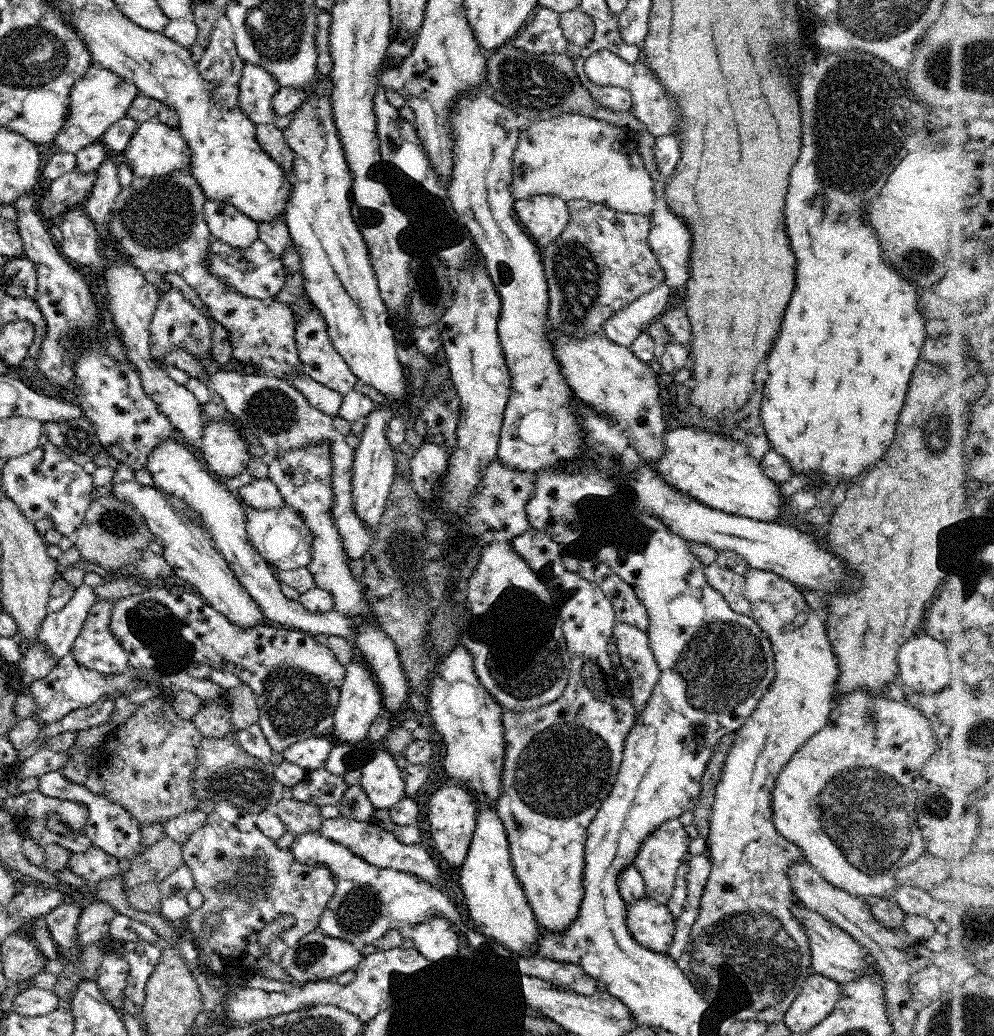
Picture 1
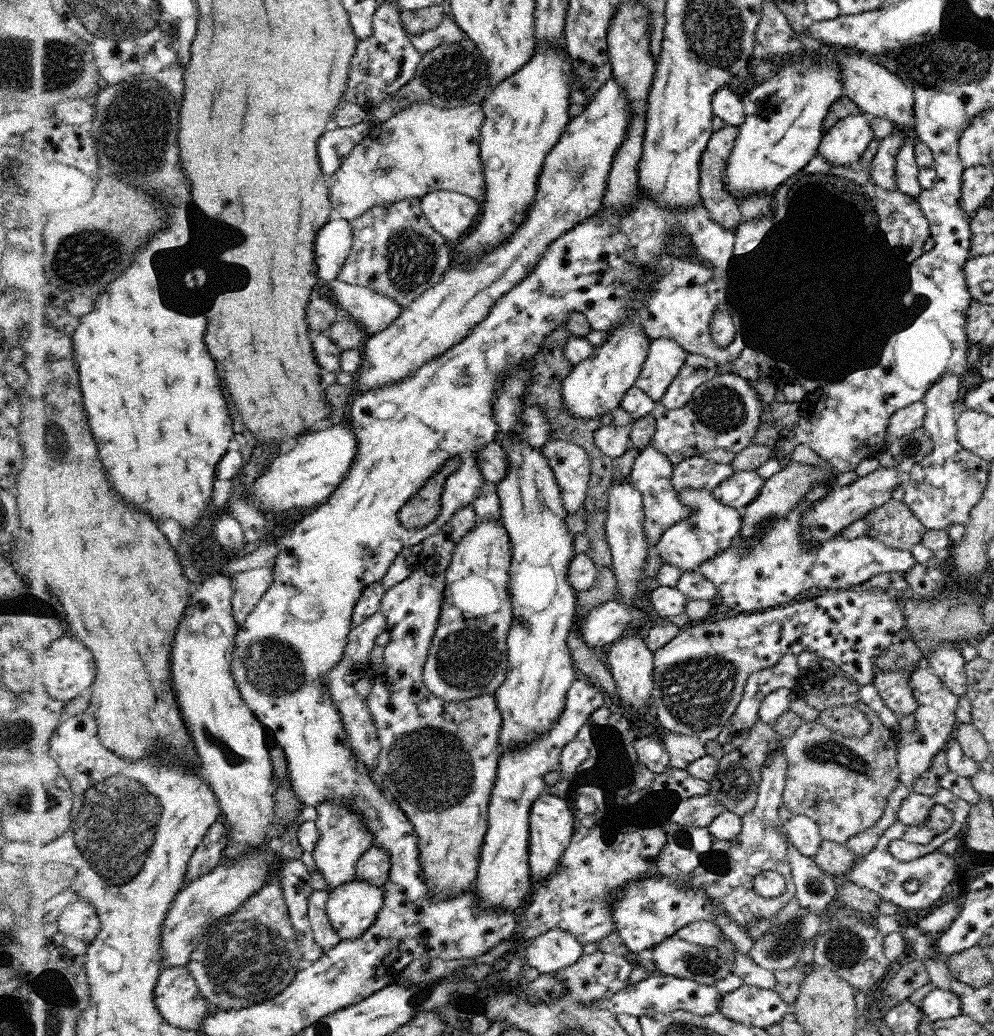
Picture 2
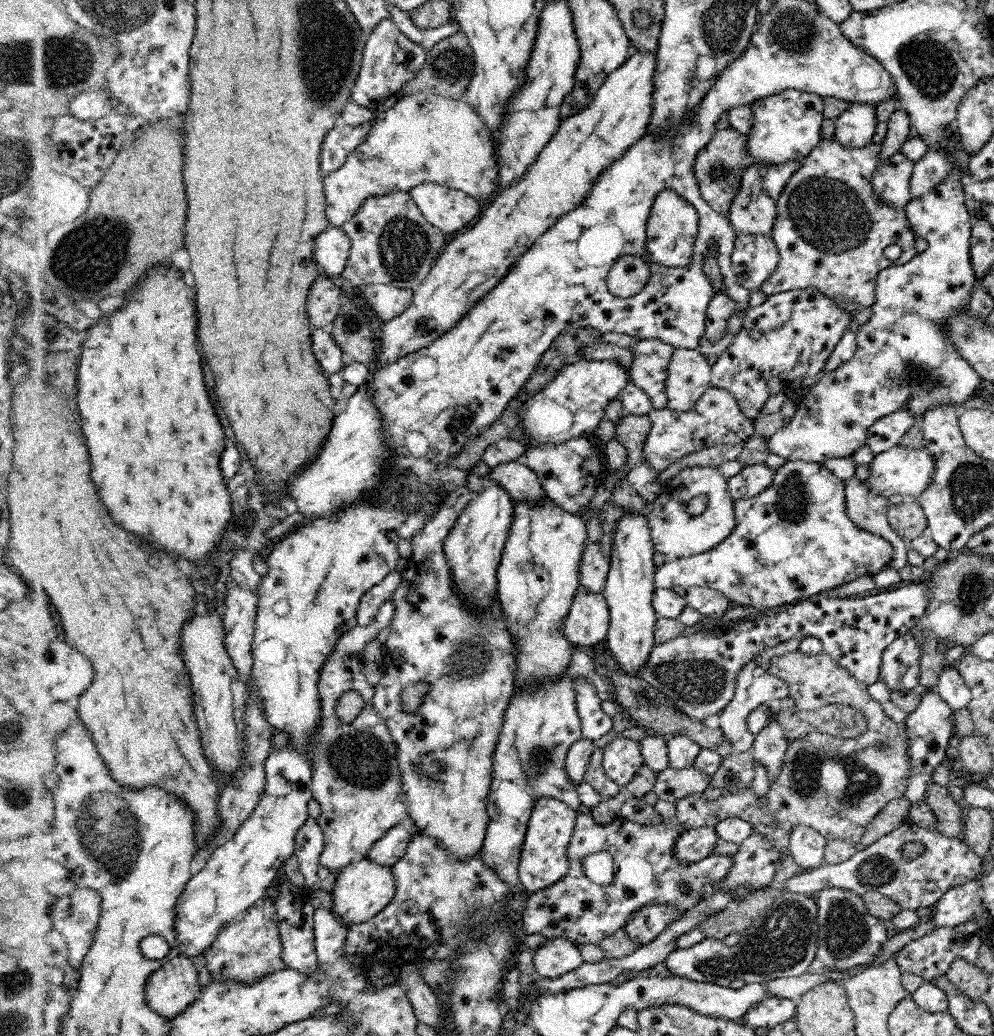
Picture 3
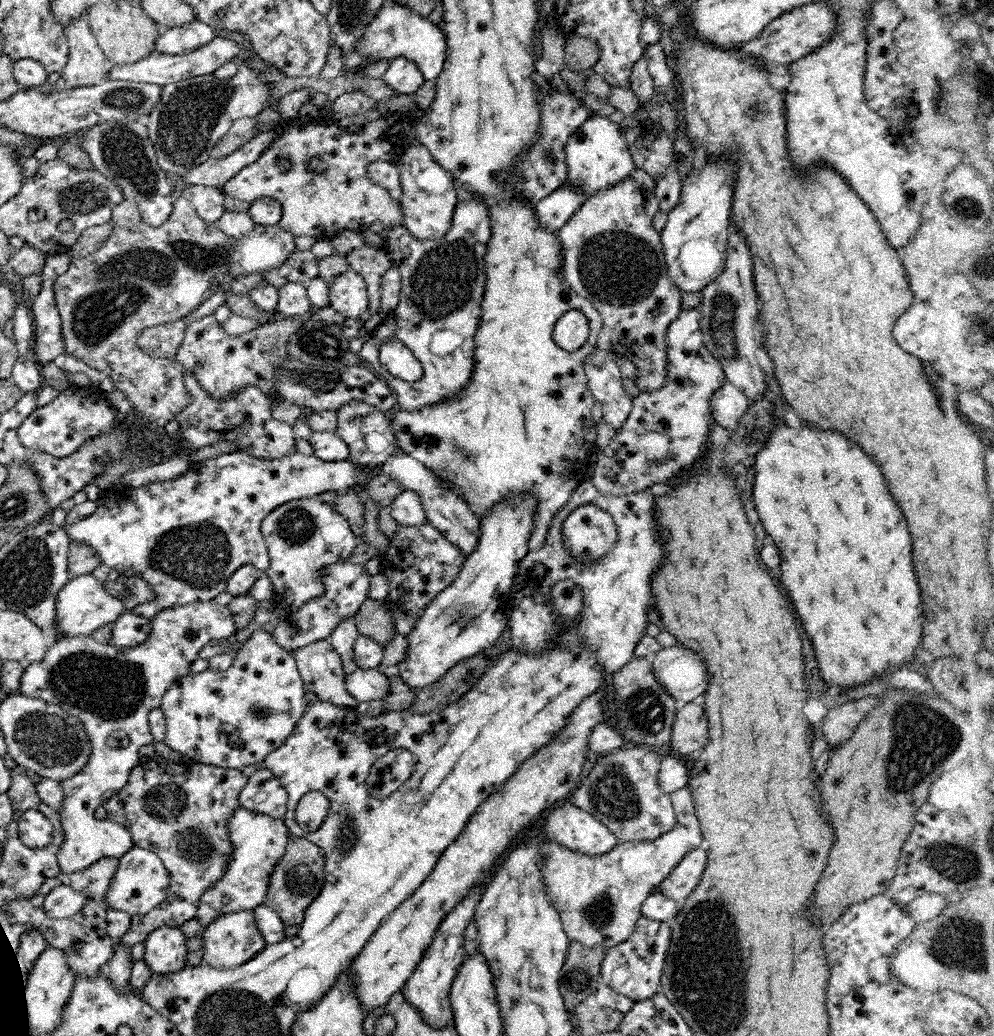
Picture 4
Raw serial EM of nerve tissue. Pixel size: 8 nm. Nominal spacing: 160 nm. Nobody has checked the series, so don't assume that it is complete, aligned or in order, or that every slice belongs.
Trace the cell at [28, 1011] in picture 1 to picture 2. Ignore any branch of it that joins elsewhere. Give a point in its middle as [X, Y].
[940, 1004]

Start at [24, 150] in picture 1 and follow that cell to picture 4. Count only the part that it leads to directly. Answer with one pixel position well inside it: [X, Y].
[48, 984]

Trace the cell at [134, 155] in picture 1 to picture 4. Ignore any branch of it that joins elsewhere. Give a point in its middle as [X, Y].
[164, 953]

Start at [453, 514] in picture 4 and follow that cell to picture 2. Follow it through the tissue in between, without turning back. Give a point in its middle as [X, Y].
[494, 463]

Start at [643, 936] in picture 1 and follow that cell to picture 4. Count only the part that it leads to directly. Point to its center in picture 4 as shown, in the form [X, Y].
[596, 155]

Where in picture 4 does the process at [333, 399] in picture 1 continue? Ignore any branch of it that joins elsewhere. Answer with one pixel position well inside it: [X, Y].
[320, 668]

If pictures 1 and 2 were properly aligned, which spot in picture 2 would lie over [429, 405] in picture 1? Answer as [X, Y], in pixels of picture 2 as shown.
[564, 405]

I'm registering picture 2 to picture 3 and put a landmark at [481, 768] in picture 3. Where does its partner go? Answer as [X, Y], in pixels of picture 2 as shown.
[481, 768]

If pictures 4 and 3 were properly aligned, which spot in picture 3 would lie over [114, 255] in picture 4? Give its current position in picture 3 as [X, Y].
[859, 809]

